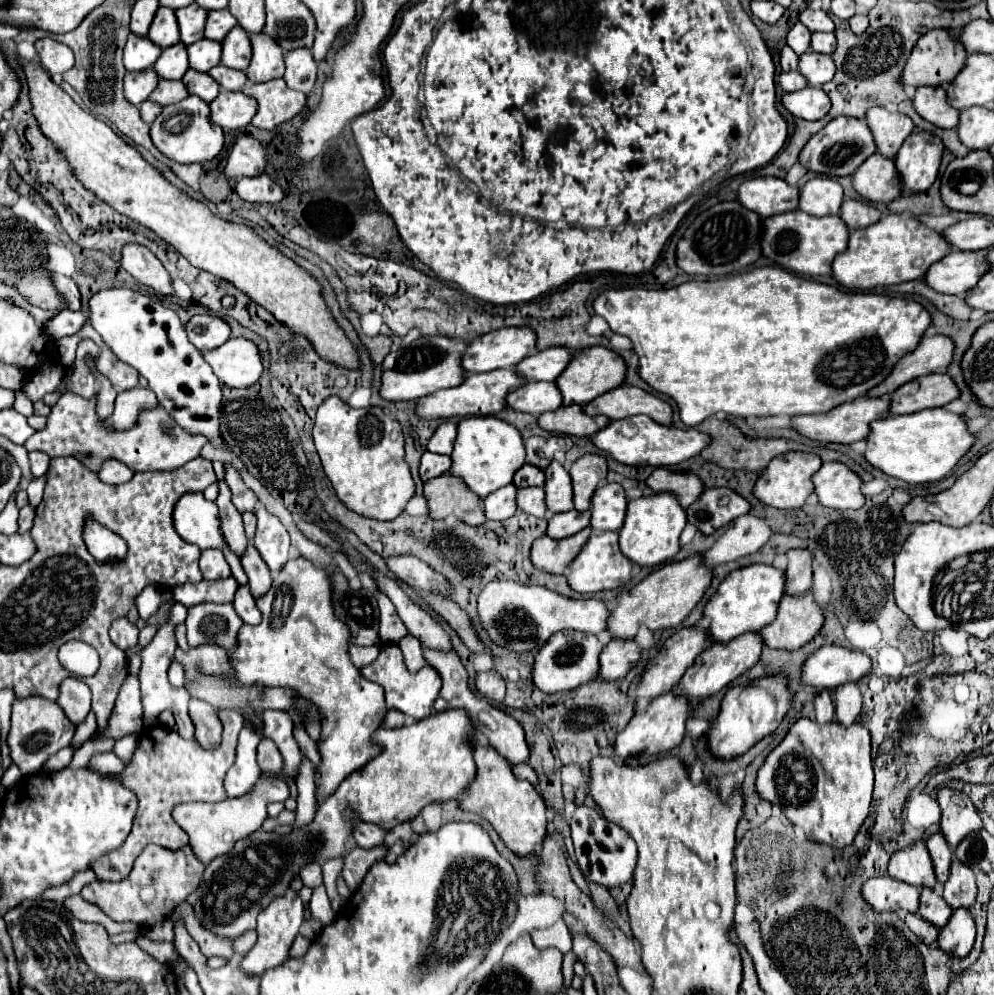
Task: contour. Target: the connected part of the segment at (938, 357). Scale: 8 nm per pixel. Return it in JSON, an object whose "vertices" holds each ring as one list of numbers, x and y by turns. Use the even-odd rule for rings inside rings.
{"vertices":[[937,334,933,338,925,338,919,342,919,346,913,352,909,352,895,364,891,376,887,376,883,384,877,384,875,388,871,388,871,394,865,396,879,398,883,394,893,394,899,386,919,376,943,374,951,358,953,358,953,342,947,336]]}

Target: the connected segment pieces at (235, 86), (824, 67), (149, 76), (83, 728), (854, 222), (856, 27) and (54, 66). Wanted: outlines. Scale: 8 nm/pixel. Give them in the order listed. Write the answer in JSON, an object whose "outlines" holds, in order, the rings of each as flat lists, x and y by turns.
{"outlines":[[[223,64,211,68,209,76,223,88,223,90,229,90,229,92,235,92,235,90,241,90,243,84,247,82,247,76,245,72,241,70,233,70,233,68,227,68]],[[805,52,799,56,799,72,805,76,809,86,823,86,833,80,835,62,827,54]],[[153,68,143,70,143,72,127,72,123,80,123,94,129,104,139,106,149,98,149,94,155,90,159,78]],[[89,712,87,718,76,726,75,734,71,744,76,748,80,748,93,735,97,728,97,720,93,712]],[[845,200,841,204,839,216,843,218,843,222,847,224,847,228,851,232,859,230,859,228,865,228,865,226,871,226,881,218,879,210,875,210,871,204,861,202,861,200]],[[863,12,855,14,855,16,849,20,849,26,851,26,851,30,853,30,855,34,863,34,863,32,867,30,867,26,869,26,867,14,863,14]],[[41,38,35,42,35,50,39,54,41,66,49,74,63,74,73,68,73,52,61,42,55,42,51,38]]]}

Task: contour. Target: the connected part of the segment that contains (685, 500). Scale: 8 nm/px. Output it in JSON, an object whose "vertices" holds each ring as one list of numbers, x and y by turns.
{"vertices":[[665,468,653,470,653,474,645,482,653,494,659,492,671,492,677,496,679,504,687,508,691,502,695,502,703,492,703,482,695,474,679,474]]}

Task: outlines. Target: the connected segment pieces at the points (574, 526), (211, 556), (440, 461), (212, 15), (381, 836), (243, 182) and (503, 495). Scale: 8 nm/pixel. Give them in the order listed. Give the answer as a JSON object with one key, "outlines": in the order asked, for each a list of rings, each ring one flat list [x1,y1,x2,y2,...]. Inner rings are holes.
{"outlines":[[[569,510,569,512,563,512,563,514,555,514,549,520,547,536,553,538,553,540,561,540,561,538,567,538,567,536,573,536,573,534,581,532,583,528,587,528,589,520,591,520,591,512,589,510,585,510,585,512]],[[215,548,201,552,199,568,201,568,205,580,219,580,219,578,231,576,231,570,229,570,229,564,227,564,223,552,219,552]],[[425,452,421,458,421,466,419,466,419,476,423,482,437,478,441,474,445,474,451,468,451,458,443,456,443,454,433,454,433,452]],[[213,10,207,16,205,38,221,42,233,26,237,26,237,20,231,16,231,12,227,12,227,10]],[[357,824,355,826,355,842,361,848,375,848,375,846,383,846,385,838,387,838,387,830,383,830,381,826,375,824]],[[261,174,255,178,241,178,235,186,241,200,251,204,277,204,283,198,283,190,269,176]],[[513,484,499,488,491,496,483,500,483,512,487,520,507,520,515,514,515,492,517,488]]]}

